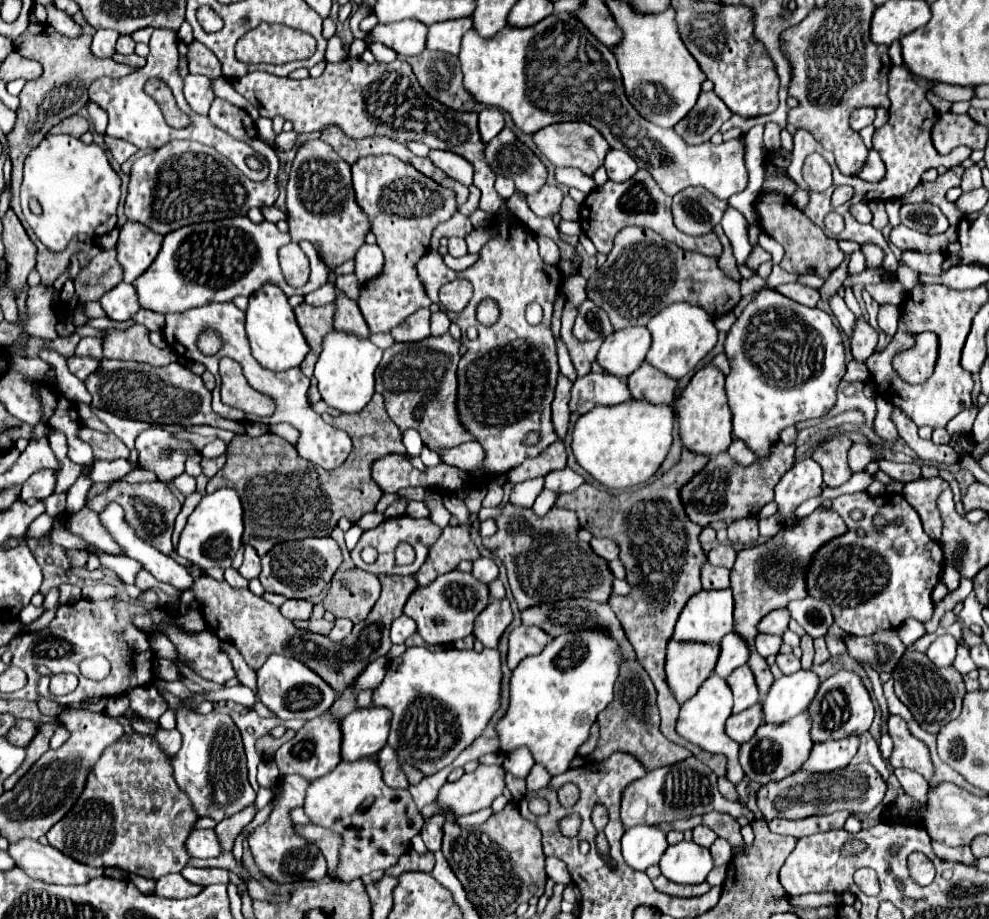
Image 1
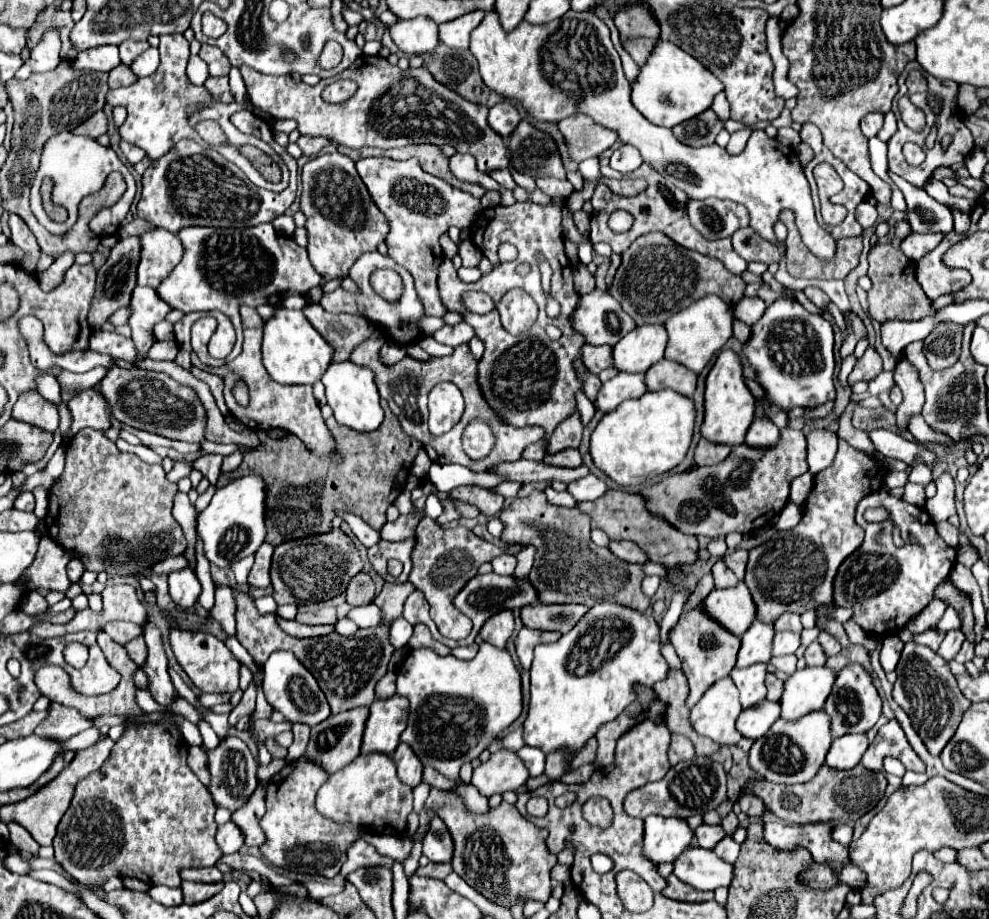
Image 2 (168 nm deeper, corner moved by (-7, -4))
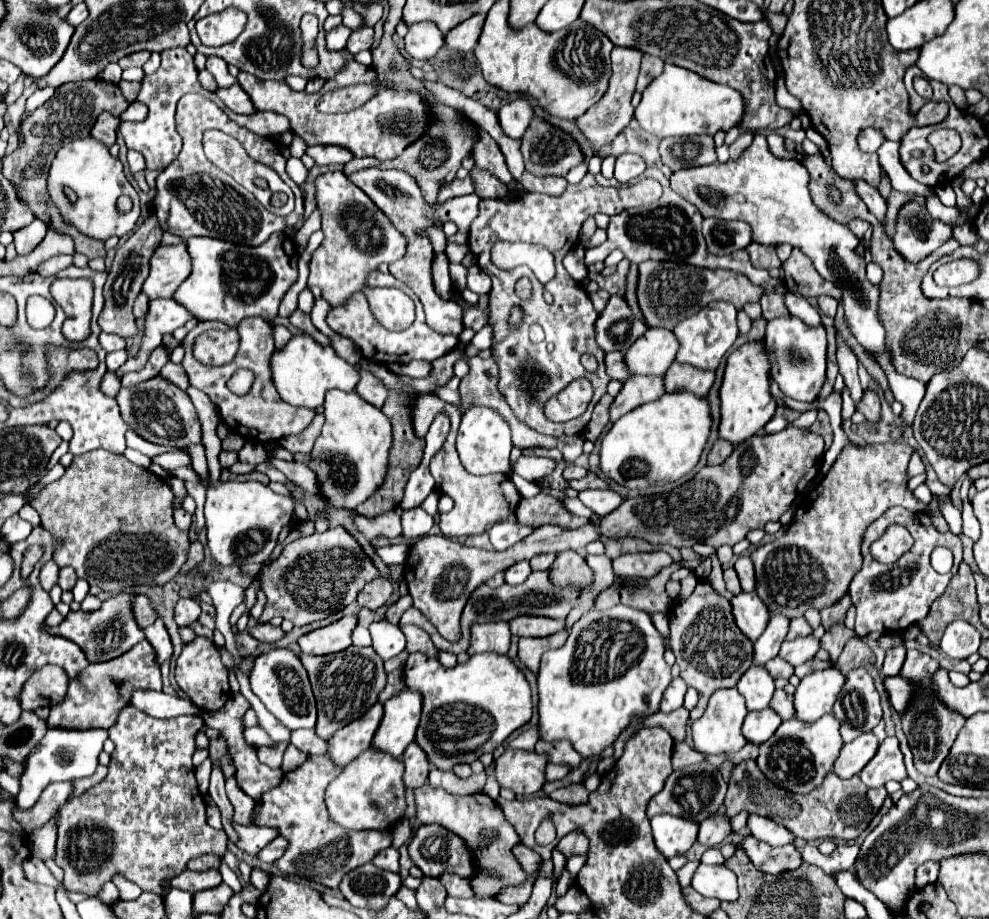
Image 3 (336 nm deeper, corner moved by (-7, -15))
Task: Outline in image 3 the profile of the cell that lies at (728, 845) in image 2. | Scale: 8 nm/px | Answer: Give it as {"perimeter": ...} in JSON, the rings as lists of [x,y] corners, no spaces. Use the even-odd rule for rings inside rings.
{"perimeter":[[[711,847],[711,849],[707,849],[707,851],[703,853],[701,863],[705,863],[705,865],[723,865],[723,863],[725,863],[725,857],[721,855],[719,847]]]}

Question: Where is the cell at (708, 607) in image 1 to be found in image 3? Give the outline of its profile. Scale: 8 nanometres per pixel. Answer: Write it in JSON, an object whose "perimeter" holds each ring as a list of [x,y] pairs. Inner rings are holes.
{"perimeter":[[[739,593],[737,597],[731,599],[731,603],[733,603],[733,615],[737,627],[749,639],[753,641],[759,639],[771,617],[767,605],[755,593]]]}

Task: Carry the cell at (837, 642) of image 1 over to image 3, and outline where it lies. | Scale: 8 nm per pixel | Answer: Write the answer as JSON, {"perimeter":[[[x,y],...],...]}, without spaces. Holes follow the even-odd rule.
{"perimeter":[[[843,595],[843,597],[841,597],[837,603],[833,603],[831,607],[821,609],[821,625],[827,629],[827,627],[831,627],[833,623],[845,621],[845,613],[847,613],[849,605],[851,605],[849,595]]]}

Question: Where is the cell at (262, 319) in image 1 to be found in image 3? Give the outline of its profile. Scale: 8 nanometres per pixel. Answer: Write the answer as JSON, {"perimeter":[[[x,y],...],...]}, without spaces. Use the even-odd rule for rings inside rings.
{"perimeter":[[[307,333],[293,335],[293,339],[281,349],[273,353],[271,359],[273,367],[273,383],[281,395],[283,401],[297,405],[297,407],[309,407],[317,409],[325,401],[325,393],[331,389],[341,389],[341,391],[355,391],[359,383],[359,371],[355,365],[347,363],[341,359],[333,347],[329,345],[319,345],[315,343]]]}

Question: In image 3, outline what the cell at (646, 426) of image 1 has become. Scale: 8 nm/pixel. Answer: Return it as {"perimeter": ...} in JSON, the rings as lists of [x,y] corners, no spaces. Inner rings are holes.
{"perimeter":[[[689,391],[665,393],[657,401],[643,403],[643,407],[637,407],[635,411],[623,415],[619,421],[613,423],[601,445],[601,469],[607,477],[629,489],[643,489],[655,483],[677,481],[699,463],[701,453],[709,439],[711,425],[713,421],[711,421],[711,407],[707,397],[697,397]]]}

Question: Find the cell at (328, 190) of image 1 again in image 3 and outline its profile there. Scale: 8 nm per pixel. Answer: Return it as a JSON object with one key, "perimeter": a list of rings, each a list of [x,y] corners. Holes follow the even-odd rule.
{"perimeter":[[[343,171],[317,177],[317,207],[323,215],[325,241],[309,261],[309,285],[317,285],[331,307],[343,305],[353,293],[365,289],[367,275],[381,263],[395,263],[405,255],[407,239],[379,211],[379,207],[353,185]]]}

